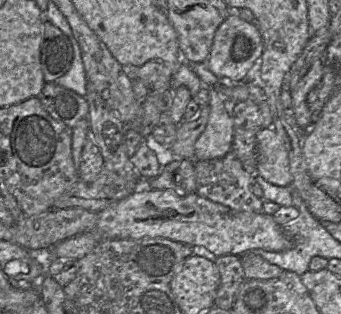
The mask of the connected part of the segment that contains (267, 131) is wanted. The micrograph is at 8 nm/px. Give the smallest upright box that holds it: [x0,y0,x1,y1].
[256,128,292,187]

